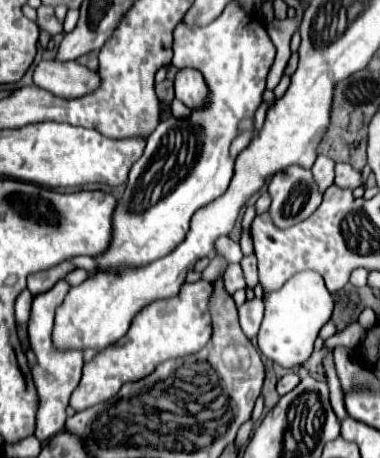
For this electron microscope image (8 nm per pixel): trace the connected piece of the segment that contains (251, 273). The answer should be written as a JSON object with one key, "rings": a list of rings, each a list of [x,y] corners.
{"rings":[[[251,254],[251,256],[245,256],[241,260],[241,268],[245,272],[245,282],[249,288],[253,288],[259,280],[257,280],[257,258]]]}

